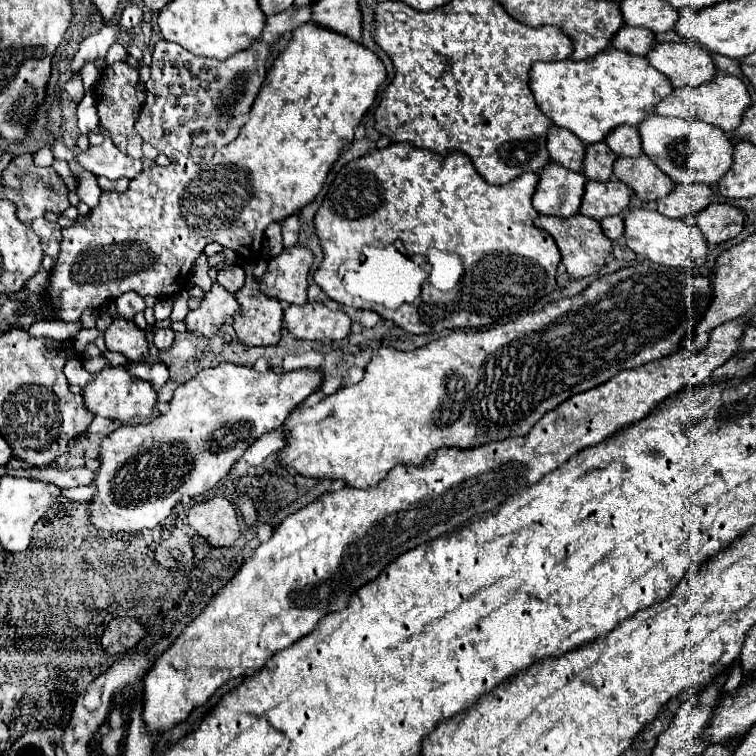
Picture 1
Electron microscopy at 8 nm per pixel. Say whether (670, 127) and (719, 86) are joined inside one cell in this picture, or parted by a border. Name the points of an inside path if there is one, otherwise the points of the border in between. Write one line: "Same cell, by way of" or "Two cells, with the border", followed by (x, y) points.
Two cells, with the border (654, 113), (659, 116), (707, 122), (707, 124), (718, 126), (723, 132), (730, 135)

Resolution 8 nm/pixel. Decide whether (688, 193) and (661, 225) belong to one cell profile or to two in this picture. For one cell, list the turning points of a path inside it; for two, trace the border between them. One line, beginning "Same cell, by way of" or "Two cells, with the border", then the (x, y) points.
Two cells, with the border (656, 211), (659, 212), (659, 214), (663, 214), (663, 216), (668, 216), (669, 218), (693, 220)

